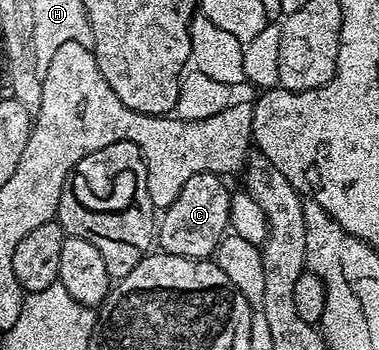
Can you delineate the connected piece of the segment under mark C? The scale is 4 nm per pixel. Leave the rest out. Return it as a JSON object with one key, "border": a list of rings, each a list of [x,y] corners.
{"border":[[[216,172],[192,174],[184,182],[176,202],[161,213],[156,224],[156,244],[159,249],[180,258],[209,260],[215,255],[222,237],[228,232],[230,224],[230,192],[221,175]]]}

